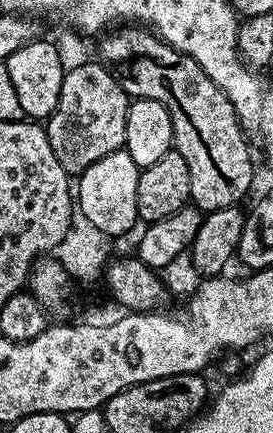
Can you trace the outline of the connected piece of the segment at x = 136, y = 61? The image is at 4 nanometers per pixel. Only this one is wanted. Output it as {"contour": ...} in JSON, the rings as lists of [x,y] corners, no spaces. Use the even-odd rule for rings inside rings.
{"contour":[[[126,24],[103,33],[100,41],[102,43],[98,46],[97,57],[115,75],[120,76],[122,87],[131,99],[156,100],[164,104],[164,108],[168,108],[168,116],[172,116],[174,129],[173,149],[178,150],[188,164],[193,205],[203,212],[239,205],[254,182],[254,158],[250,155],[250,146],[246,143],[247,135],[238,120],[232,100],[228,100],[225,92],[206,75],[200,64],[196,64],[196,60],[192,60],[192,56],[181,54],[149,29],[137,24]]]}

